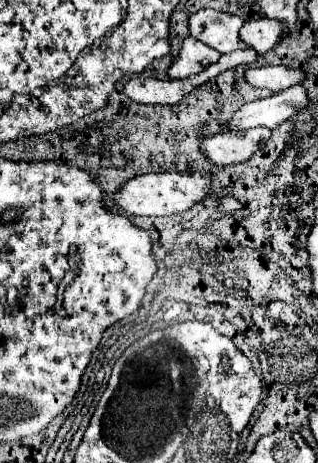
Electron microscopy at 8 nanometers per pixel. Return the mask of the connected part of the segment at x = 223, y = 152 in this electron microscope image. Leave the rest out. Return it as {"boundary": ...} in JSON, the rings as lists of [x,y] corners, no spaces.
{"boundary":[[[266,127],[234,131],[204,139],[202,151],[216,165],[232,165],[250,159],[268,139],[272,131]]]}

